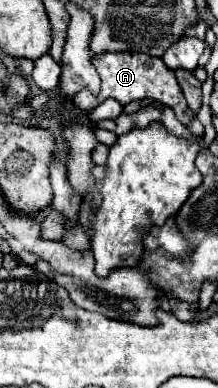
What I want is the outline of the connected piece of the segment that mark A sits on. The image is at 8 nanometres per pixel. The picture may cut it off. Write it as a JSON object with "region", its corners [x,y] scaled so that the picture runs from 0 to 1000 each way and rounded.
{"region":[[[472,137],[472,142],[436,147],[436,178],[463,198],[463,235],[445,245],[417,245],[417,235],[362,235],[362,245],[344,245],[344,271],[362,281],[417,286],[445,265],[482,260],[491,250],[537,255],[555,271],[693,250],[693,255],[748,265],[757,276],[784,276],[839,322],[867,322],[885,312],[894,296],[858,276],[858,260],[803,204],[803,188],[757,173],[748,152],[674,147],[656,137]]]}

